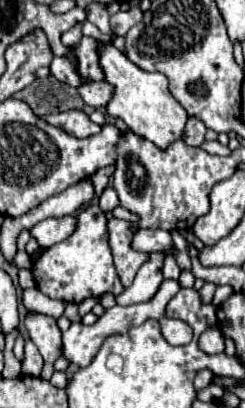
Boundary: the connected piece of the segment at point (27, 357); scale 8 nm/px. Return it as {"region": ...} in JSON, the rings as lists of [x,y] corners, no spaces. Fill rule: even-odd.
{"region":[[[28,339],[26,341],[26,349],[24,349],[24,363],[22,363],[22,373],[24,375],[32,375],[38,377],[42,371],[42,355],[38,351],[38,347]]]}

